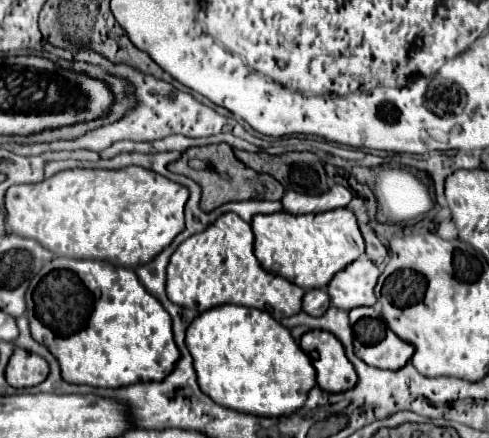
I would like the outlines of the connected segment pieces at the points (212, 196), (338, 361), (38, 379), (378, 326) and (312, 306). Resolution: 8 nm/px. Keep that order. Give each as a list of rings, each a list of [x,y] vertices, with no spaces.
[[[219,143],[219,145],[205,145],[205,147],[191,147],[187,149],[179,161],[169,165],[171,173],[181,173],[185,177],[191,177],[201,189],[203,189],[203,197],[201,197],[201,209],[205,213],[213,211],[215,207],[229,203],[229,201],[245,201],[245,199],[271,199],[271,201],[279,201],[285,193],[285,189],[271,177],[265,173],[257,173],[253,169],[249,169],[247,165],[243,165],[235,155],[233,149],[227,143]]]
[[[307,331],[301,339],[303,351],[317,369],[317,383],[329,393],[349,391],[357,383],[357,373],[337,337],[329,331]]]
[[[15,349],[5,369],[5,377],[11,387],[27,389],[43,383],[49,375],[49,365],[43,357],[29,353],[25,349]]]
[[[359,319],[353,325],[355,353],[371,367],[397,371],[411,359],[415,347],[399,339],[383,319]]]
[[[313,289],[313,291],[305,291],[303,297],[303,311],[313,315],[313,317],[321,317],[327,309],[329,309],[331,301],[325,289]]]

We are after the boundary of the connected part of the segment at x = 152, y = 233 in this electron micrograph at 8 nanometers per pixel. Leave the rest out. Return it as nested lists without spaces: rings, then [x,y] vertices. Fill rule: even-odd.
[[[145,167],[107,169],[69,169],[61,171],[37,185],[15,185],[5,193],[7,231],[35,239],[57,257],[71,259],[101,259],[113,265],[135,269],[149,263],[161,253],[185,227],[183,207],[189,199],[189,189]]]

